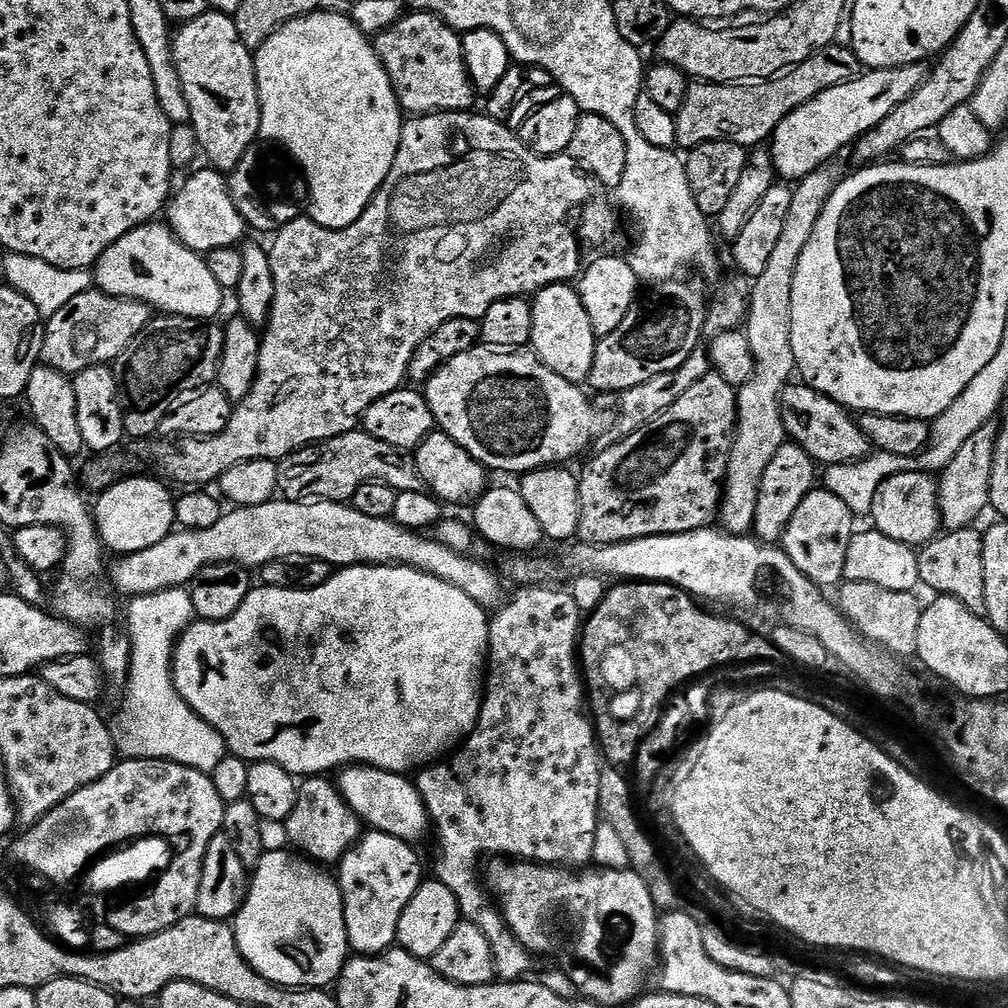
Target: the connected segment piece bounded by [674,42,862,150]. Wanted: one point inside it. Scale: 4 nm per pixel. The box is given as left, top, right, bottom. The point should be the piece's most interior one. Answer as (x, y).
(747, 113)

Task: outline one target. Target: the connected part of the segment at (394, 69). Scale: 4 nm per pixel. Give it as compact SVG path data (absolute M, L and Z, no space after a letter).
M409 11L386 30L376 33L374 47L386 74L392 83L394 94L401 109L412 116L425 116L431 112L466 112L478 99L476 87L468 76L468 67L464 61L461 33L455 32L442 18L429 12Z

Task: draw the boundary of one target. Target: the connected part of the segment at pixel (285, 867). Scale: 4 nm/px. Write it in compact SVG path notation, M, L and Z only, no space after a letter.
M265 851L258 866L251 873L248 896L234 917L236 941L248 965L270 982L283 988L328 988L335 985L340 972L350 959L344 899L335 875L327 876L321 865L295 851Z

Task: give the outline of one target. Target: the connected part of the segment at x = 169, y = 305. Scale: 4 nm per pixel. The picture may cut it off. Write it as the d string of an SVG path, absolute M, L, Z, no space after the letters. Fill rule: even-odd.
M149 222L141 228L135 228L130 234L118 238L114 246L110 246L100 255L94 266L94 284L107 296L121 296L123 300L137 300L148 305L160 314L185 316L191 320L215 321L220 307L224 304L225 289L218 286L214 274L210 274L207 259L201 253L190 250L172 229L164 222Z

